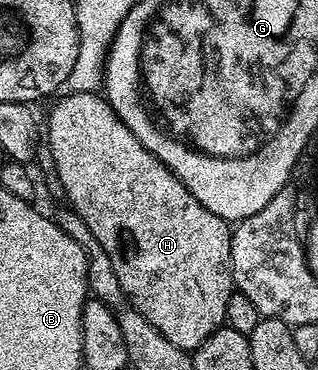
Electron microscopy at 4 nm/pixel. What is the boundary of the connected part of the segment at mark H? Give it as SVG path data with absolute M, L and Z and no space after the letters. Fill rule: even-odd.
M71 92L62 97L62 100L49 112L47 148L49 144L49 156L53 159L57 180L61 183L66 198L69 199L68 207L77 212L79 218L83 218L83 222L87 222L87 230L95 234L95 242L99 242L99 246L107 250L107 258L111 258L111 266L115 266L115 278L119 278L119 286L123 286L125 299L139 310L139 314L143 314L143 318L147 318L147 322L151 322L151 326L155 326L155 330L163 334L163 338L167 338L167 342L171 342L171 346L179 346L184 352L192 353L193 349L201 345L215 329L225 324L227 298L231 298L235 290L231 266L233 234L230 221L211 214L211 210L207 210L207 206L203 206L203 202L199 202L199 198L195 198L195 194L187 190L187 186L174 174L173 169L159 162L155 154L148 152L139 142L139 138L135 138L135 134L131 134L131 130L115 114L115 110L104 95L97 92Z

